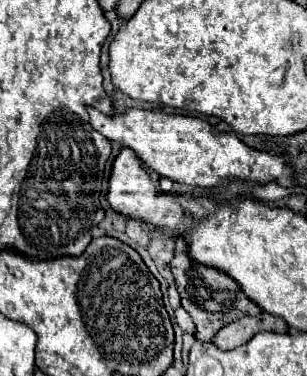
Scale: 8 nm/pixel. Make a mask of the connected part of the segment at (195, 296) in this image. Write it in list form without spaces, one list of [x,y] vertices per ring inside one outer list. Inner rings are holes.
[[[187,249],[173,255],[171,269],[173,269],[173,277],[177,283],[179,295],[181,295],[181,307],[191,315],[191,319],[195,323],[195,339],[199,339],[199,341],[213,341],[217,331],[221,327],[225,327],[227,323],[237,321],[245,315],[259,315],[261,313],[259,305],[253,303],[241,291],[241,287],[235,279],[231,279],[227,273],[223,273],[215,267],[205,267],[205,265],[193,261],[189,257]]]

